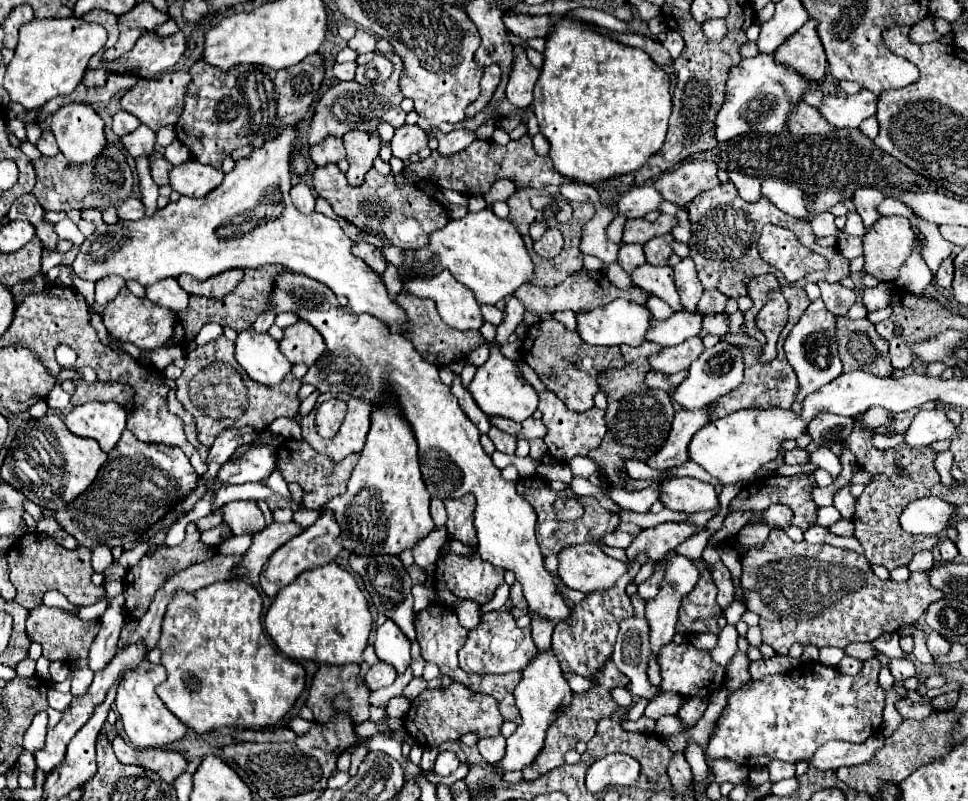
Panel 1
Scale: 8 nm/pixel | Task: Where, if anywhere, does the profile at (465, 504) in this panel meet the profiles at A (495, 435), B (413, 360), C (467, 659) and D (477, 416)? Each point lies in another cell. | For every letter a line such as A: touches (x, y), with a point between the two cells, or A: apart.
A: apart
B: touches (474, 512)
C: apart
D: apart

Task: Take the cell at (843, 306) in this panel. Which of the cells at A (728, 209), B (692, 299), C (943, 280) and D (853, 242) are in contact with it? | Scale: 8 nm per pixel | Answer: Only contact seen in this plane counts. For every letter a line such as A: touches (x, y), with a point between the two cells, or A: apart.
A: touches (827, 281)
B: apart
C: apart
D: apart

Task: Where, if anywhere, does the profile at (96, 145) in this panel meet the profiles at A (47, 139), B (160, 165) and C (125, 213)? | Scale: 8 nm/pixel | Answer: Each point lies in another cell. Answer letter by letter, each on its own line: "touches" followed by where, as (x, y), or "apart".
A: touches (55, 138)
B: apart
C: apart

